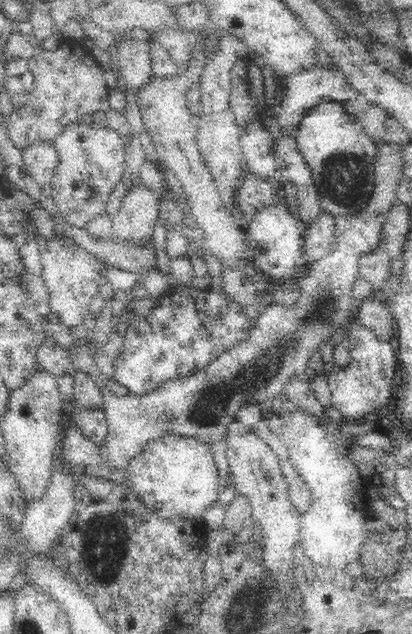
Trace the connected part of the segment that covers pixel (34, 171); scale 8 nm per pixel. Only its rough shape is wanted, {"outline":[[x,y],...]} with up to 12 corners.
{"outline":[[52,140],[22,151],[24,170],[36,181],[50,181],[60,156]]}

